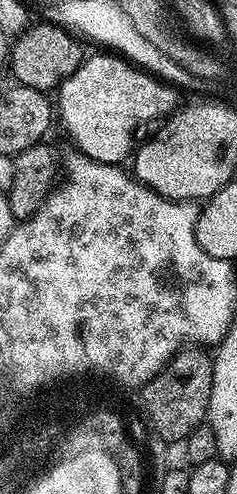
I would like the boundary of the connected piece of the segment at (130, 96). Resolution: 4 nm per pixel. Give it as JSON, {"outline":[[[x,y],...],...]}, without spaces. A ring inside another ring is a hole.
{"outline":[[[99,51],[96,57],[84,56],[83,61],[57,87],[57,121],[63,124],[65,132],[71,136],[71,141],[80,149],[82,156],[89,161],[105,163],[106,165],[119,165],[123,160],[130,158],[133,153],[131,136],[135,133],[135,121],[151,121],[154,117],[162,118],[176,108],[176,90],[171,85],[164,83],[158,77],[119,55],[112,55],[107,51]]]}

